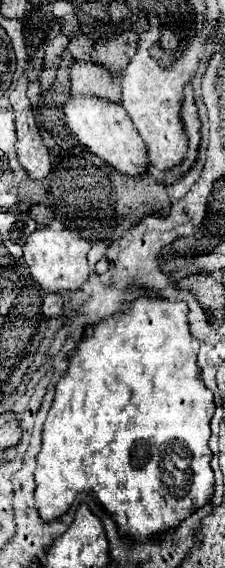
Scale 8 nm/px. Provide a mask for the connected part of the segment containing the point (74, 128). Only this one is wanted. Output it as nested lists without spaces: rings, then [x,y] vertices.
[[[72,95],[64,105],[64,115],[66,115],[70,131],[78,137],[78,141],[84,147],[88,147],[92,155],[106,161],[112,169],[130,177],[138,177],[150,167],[148,149],[142,137],[138,135],[138,129],[132,125],[130,117],[124,113],[124,109],[118,103],[102,101],[98,97],[74,97]]]

